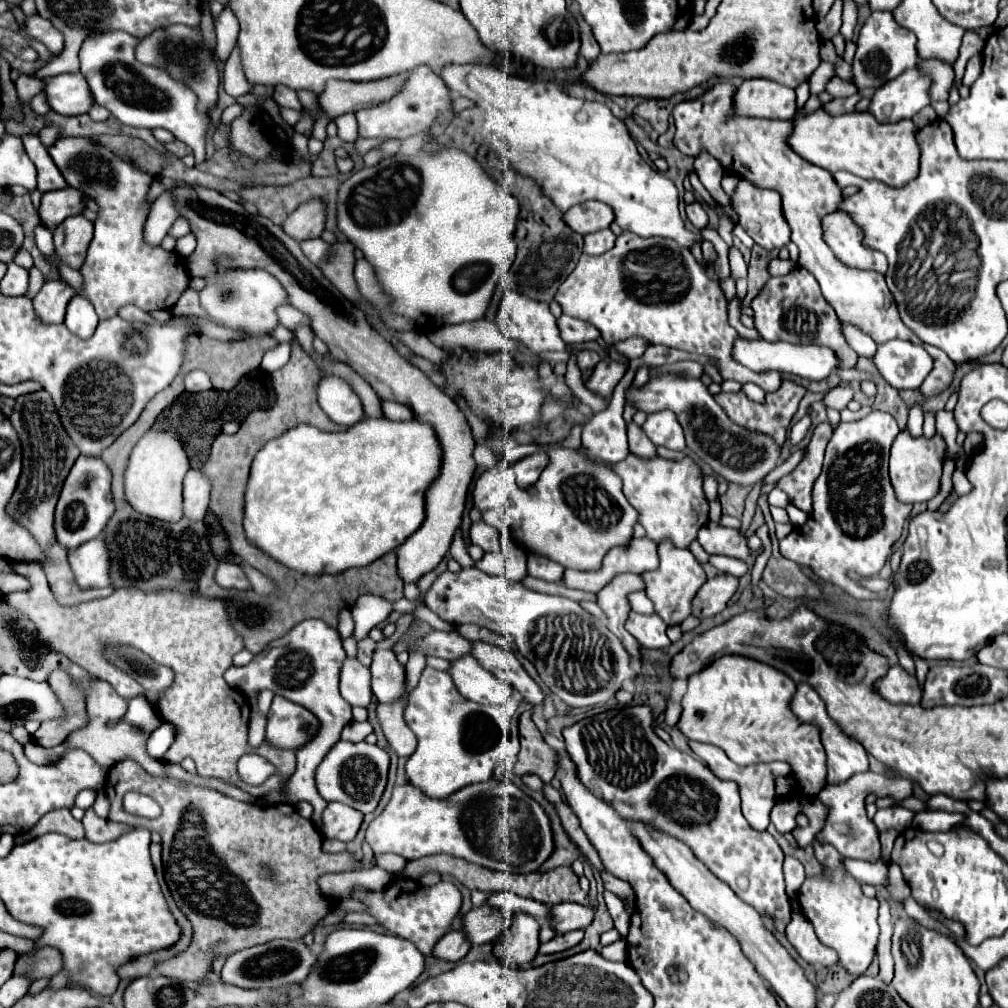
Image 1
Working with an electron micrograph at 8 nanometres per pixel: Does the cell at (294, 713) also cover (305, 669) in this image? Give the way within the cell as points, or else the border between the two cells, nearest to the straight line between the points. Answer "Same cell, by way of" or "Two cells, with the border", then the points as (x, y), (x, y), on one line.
Two cells, with the border (275, 695), (283, 696), (285, 699), (291, 700), (296, 704), (301, 704), (302, 706), (304, 706), (304, 708), (307, 708), (319, 720), (319, 727)

